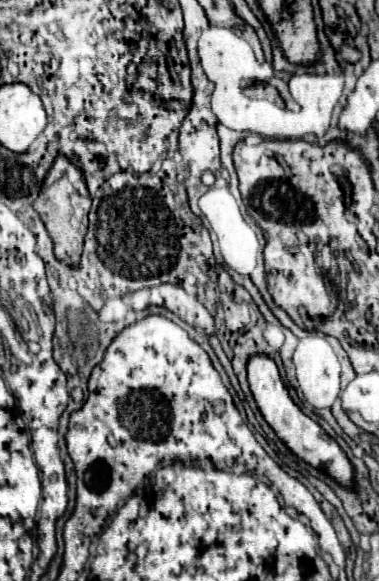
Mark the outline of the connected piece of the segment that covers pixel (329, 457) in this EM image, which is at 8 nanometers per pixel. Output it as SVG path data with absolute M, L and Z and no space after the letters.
M252 355L248 359L248 383L250 383L250 391L256 399L256 405L262 413L262 417L266 419L266 423L276 431L276 435L288 445L288 449L292 453L296 453L300 459L304 459L306 463L310 463L312 467L328 473L330 477L334 477L338 483L342 485L352 485L354 479L354 469L348 461L348 457L344 455L344 451L338 447L338 443L316 423L312 421L308 415L304 415L300 411L300 407L290 399L276 363L272 361L272 357L268 355Z

